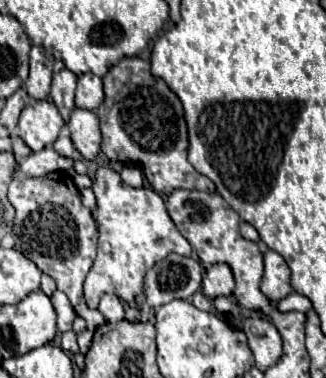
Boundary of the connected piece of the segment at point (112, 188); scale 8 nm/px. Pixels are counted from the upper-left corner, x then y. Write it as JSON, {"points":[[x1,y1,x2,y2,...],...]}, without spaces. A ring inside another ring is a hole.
{"points":[[102,166,96,170,92,190,96,194,96,224,98,224,98,256,92,270,84,282,84,296,90,308,96,308,102,294,112,292,130,306,134,306,134,296,142,294,142,278,148,266,176,252,180,256,190,256,192,248,188,240,174,228,164,200,150,186,132,188,120,174]]}

